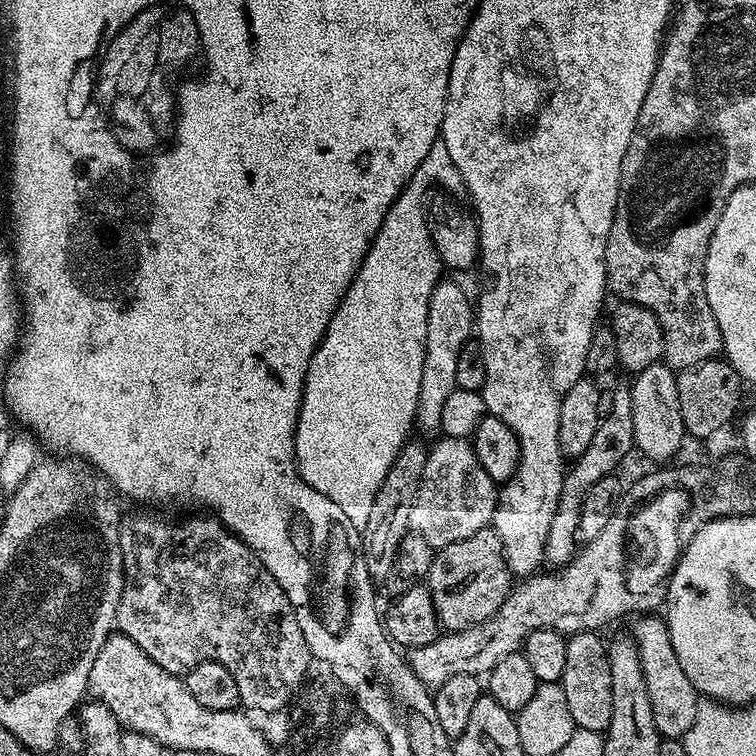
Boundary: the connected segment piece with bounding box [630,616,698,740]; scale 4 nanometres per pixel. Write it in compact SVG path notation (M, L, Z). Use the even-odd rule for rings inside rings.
M644 616L630 629L630 635L640 655L654 726L664 740L680 740L690 730L690 726L694 726L698 693L690 678L686 678L686 673L682 671L678 654L674 654L667 623L661 617L659 620L656 616Z

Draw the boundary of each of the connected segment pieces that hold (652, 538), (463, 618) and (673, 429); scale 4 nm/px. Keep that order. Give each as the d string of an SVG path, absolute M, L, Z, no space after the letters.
M669 488L640 504L629 516L628 531L626 533L627 541L630 543L626 568L629 575L625 577L625 580L627 582L627 590L634 598L641 598L640 596L650 593L659 585L661 587L671 577L682 551L680 528L686 514L687 516L689 515L691 506L690 498L683 488Z
M491 526L470 534L462 542L439 549L432 557L426 583L444 632L461 632L486 622L502 606L514 587L514 577L502 550L502 542Z
M663 362L651 364L638 372L630 384L633 407L636 448L654 464L666 464L674 457L686 438L682 422L681 406L678 405L677 375Z

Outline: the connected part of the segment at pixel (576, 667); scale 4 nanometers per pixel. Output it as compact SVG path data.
M577 632L567 637L566 670L560 683L566 690L566 703L570 705L570 718L574 718L577 728L605 733L610 726L612 709L612 687L610 686L610 662L608 644L600 641L594 632Z

